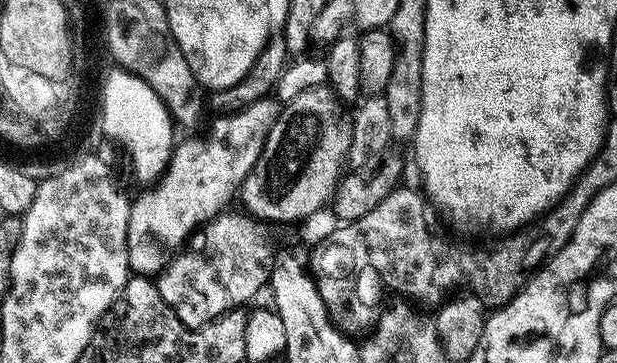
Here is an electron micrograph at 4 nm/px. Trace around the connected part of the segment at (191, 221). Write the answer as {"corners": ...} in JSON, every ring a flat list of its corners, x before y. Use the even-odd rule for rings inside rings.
{"corners":[[274,96,262,97,226,115,219,115,211,129,211,137,204,141,180,140,176,144,162,177,148,188,151,189,148,193,134,198,127,232,132,274,154,278,199,226,228,208,231,195,234,191,236,194,257,163,280,108,280,102]]}

